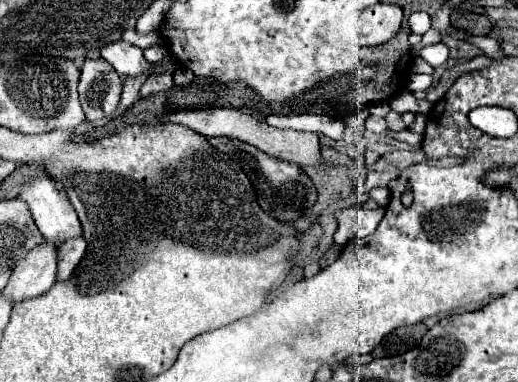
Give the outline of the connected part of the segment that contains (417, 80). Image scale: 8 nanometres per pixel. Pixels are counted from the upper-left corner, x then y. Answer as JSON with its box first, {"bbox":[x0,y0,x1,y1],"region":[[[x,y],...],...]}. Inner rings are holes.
{"bbox":[408,74,431,92],"region":[[[413,74],[408,82],[408,90],[411,92],[427,91],[431,87],[431,75],[428,74]]]}

